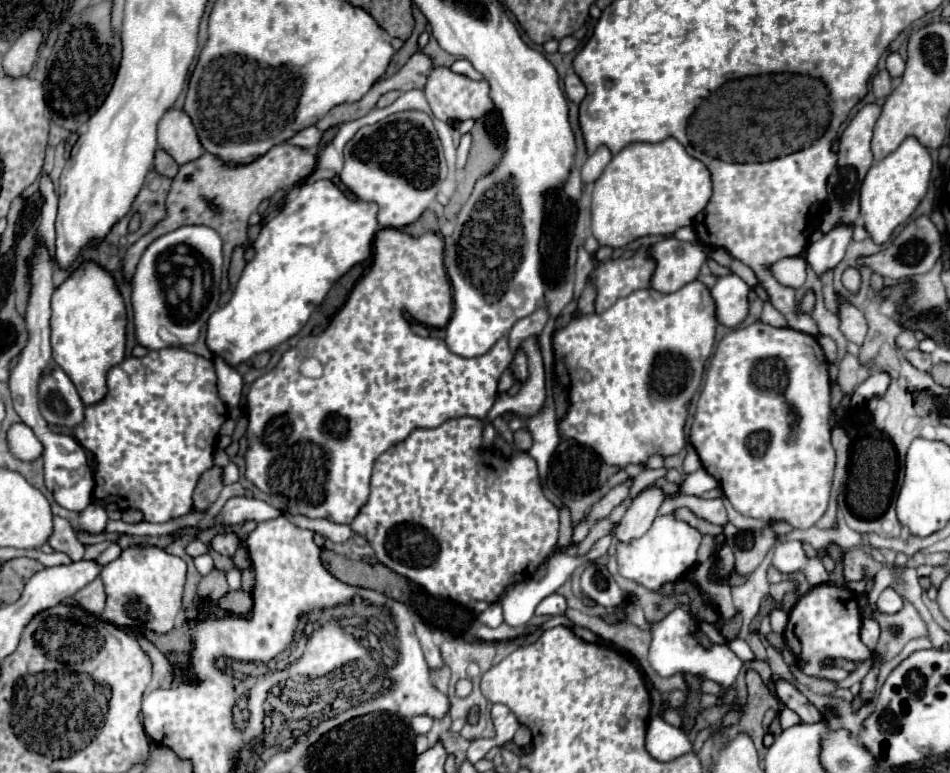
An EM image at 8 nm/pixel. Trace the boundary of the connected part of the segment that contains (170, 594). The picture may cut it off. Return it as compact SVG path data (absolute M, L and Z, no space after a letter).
M134 544L122 550L122 554L102 568L102 582L106 588L106 608L102 618L136 630L152 630L166 634L174 628L176 616L182 610L182 594L186 582L186 562L168 554L162 548Z

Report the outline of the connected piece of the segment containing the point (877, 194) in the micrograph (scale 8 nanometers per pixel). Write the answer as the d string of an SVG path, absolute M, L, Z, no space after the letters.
M906 138L898 150L870 168L860 188L860 216L864 220L866 232L876 244L886 244L898 224L904 224L912 216L928 192L930 176L932 158L916 138Z

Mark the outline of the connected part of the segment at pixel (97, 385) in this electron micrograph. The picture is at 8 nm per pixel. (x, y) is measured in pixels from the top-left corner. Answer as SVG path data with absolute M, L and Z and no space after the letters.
M94 260L82 262L52 296L52 360L76 384L84 404L94 404L106 394L106 374L124 360L126 304L116 278Z

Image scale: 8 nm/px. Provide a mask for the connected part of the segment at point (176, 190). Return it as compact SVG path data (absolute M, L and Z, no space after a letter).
M282 142L274 148L270 148L264 156L248 162L248 164L226 164L220 156L204 152L198 160L180 166L178 176L174 176L172 182L172 190L168 194L168 214L164 220L160 220L148 234L144 234L136 244L130 246L130 250L126 252L124 258L124 274L126 278L132 278L134 268L146 248L146 244L150 244L150 240L156 240L158 236L172 232L174 228L186 226L186 224L206 224L202 222L204 216L180 216L180 210L186 208L186 204L190 200L212 200L216 206L222 208L222 214L212 212L208 216L208 226L214 228L222 240L224 240L224 260L226 264L230 262L230 252L234 246L244 244L246 242L246 230L248 230L248 218L256 212L258 204L270 196L274 196L276 190L280 188L294 188L298 186L302 180L306 180L306 176L312 174L316 166L316 156L300 146L292 146L288 142Z

